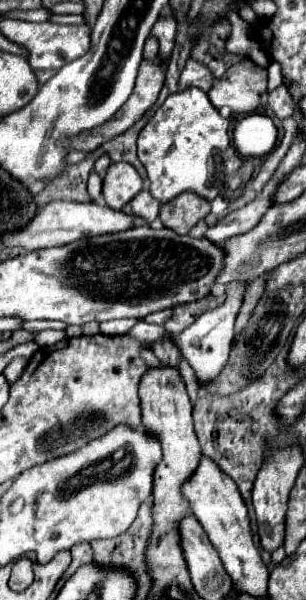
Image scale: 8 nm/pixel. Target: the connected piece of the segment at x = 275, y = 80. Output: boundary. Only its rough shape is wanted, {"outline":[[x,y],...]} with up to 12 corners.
{"outline":[[272,61],[268,70],[267,92],[283,84],[280,64]]}

